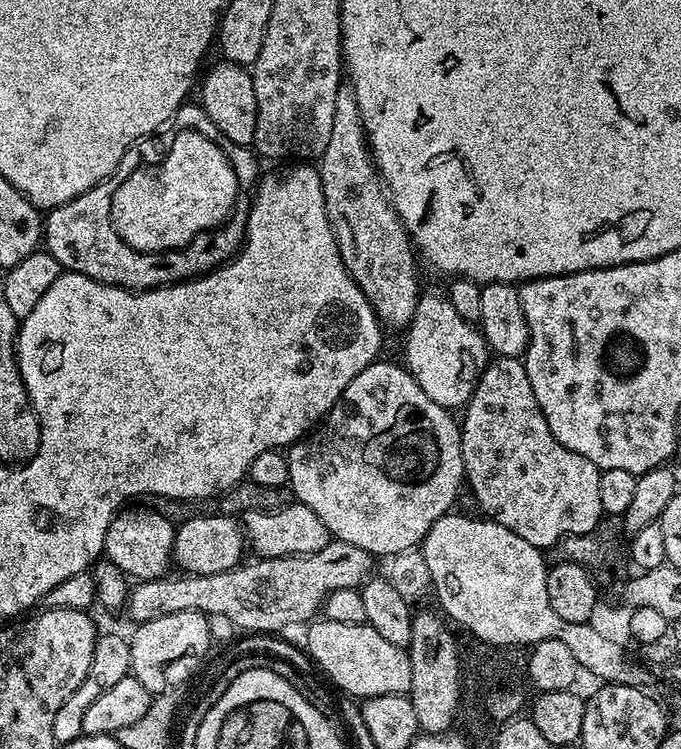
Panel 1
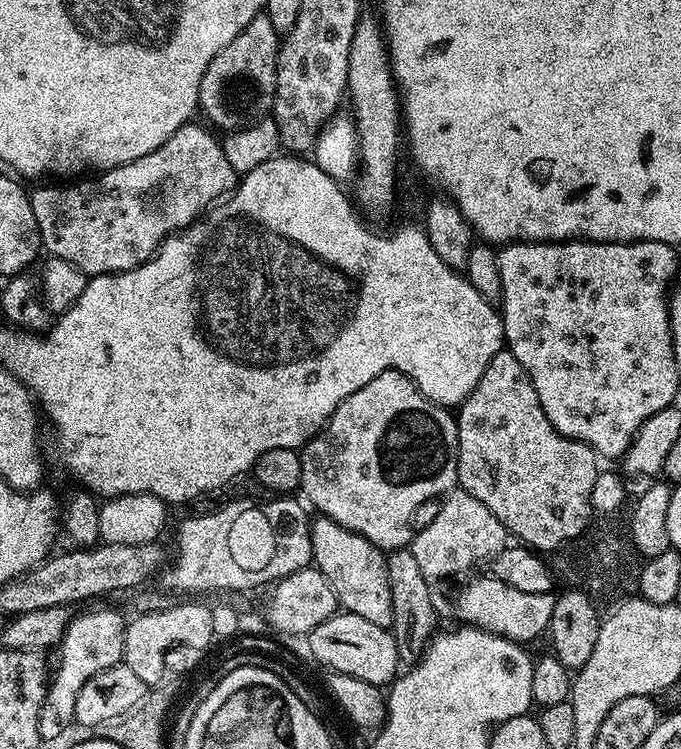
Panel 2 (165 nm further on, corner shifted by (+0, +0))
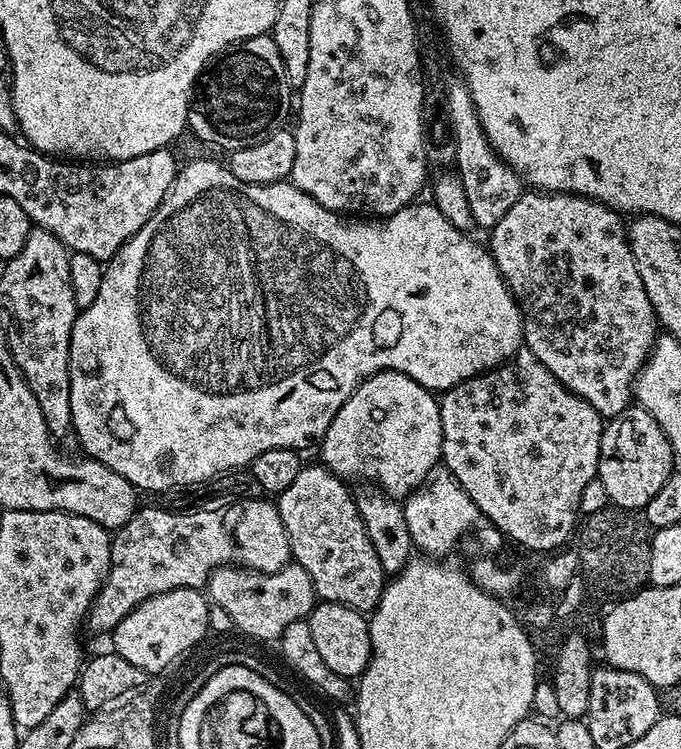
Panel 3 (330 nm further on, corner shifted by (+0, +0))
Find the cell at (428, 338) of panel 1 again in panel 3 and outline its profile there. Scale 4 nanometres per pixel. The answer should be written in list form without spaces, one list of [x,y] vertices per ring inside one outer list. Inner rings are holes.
[[[192,160],[185,168],[183,165],[177,171],[176,181],[168,189],[167,196],[158,206],[158,210],[154,210],[154,214],[148,219],[146,226],[142,226],[142,230],[138,230],[138,234],[130,237],[112,255],[111,260],[107,261],[104,277],[102,278],[102,287],[98,289],[98,298],[94,298],[94,302],[90,302],[90,306],[83,308],[74,322],[74,330],[70,334],[70,410],[72,411],[72,421],[74,422],[79,447],[81,449],[84,447],[88,451],[85,453],[91,459],[102,462],[106,466],[110,466],[110,470],[122,474],[122,478],[130,481],[136,489],[144,491],[145,488],[148,492],[168,492],[171,488],[184,488],[187,484],[204,484],[207,480],[208,483],[215,481],[217,476],[220,476],[223,472],[231,472],[234,468],[248,468],[252,461],[264,451],[274,450],[275,448],[303,450],[302,448],[308,448],[312,443],[313,447],[317,442],[323,440],[330,422],[334,422],[334,414],[338,414],[338,410],[342,410],[346,398],[350,398],[350,394],[354,394],[356,387],[364,380],[370,379],[371,376],[379,372],[389,370],[401,372],[410,378],[414,378],[414,382],[418,382],[433,393],[443,394],[456,384],[479,376],[481,372],[487,372],[490,368],[499,368],[501,364],[511,360],[517,352],[521,351],[524,321],[520,315],[520,308],[517,307],[516,301],[512,299],[512,293],[509,292],[498,266],[492,260],[490,253],[488,253],[487,247],[483,243],[475,244],[471,240],[473,237],[469,233],[460,232],[454,226],[450,226],[450,222],[446,222],[446,218],[442,218],[442,214],[435,204],[431,202],[420,203],[413,203],[409,207],[383,217],[383,219],[345,219],[341,213],[331,212],[329,208],[322,206],[314,198],[310,198],[301,188],[296,187],[291,182],[281,182],[279,184],[238,182],[238,178],[234,178],[234,174],[227,166],[223,163],[215,164],[212,160]]]

